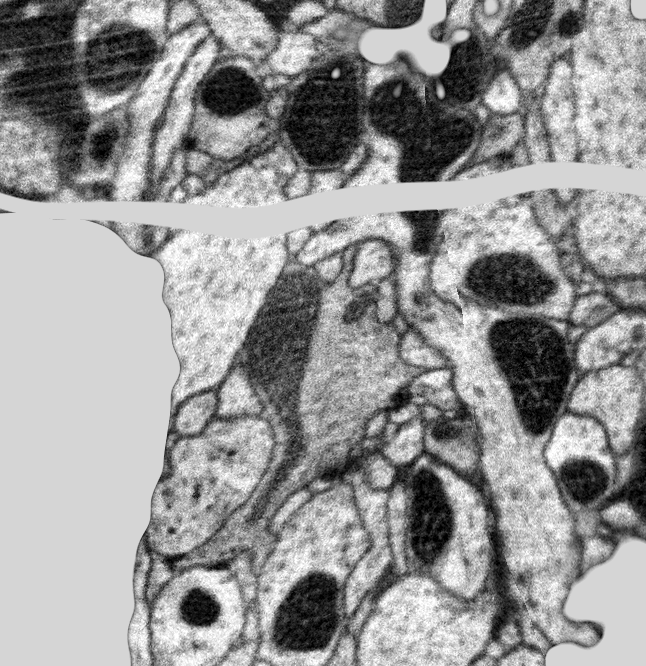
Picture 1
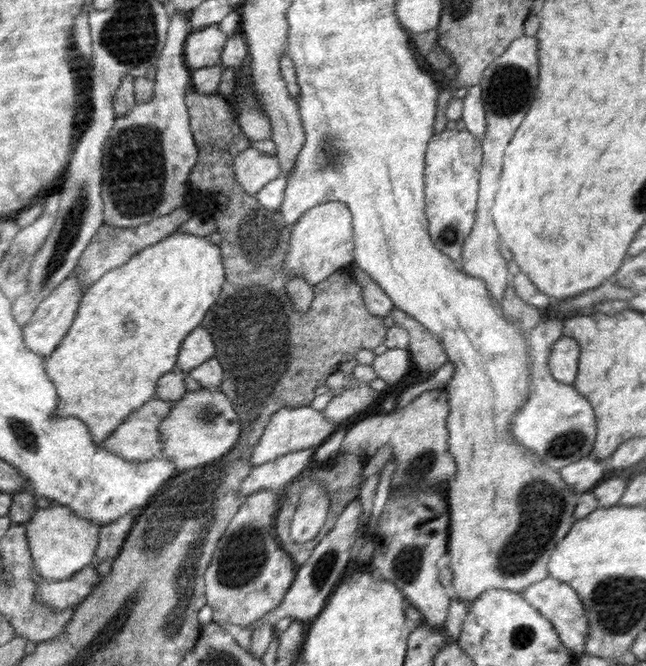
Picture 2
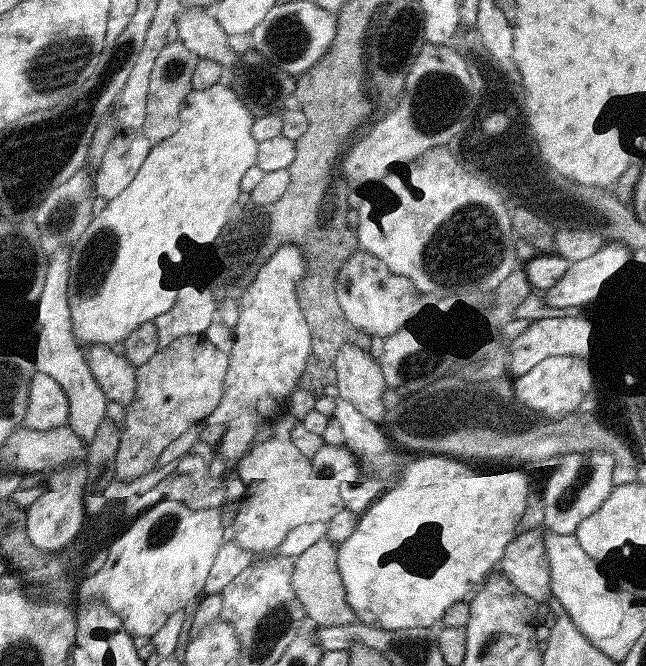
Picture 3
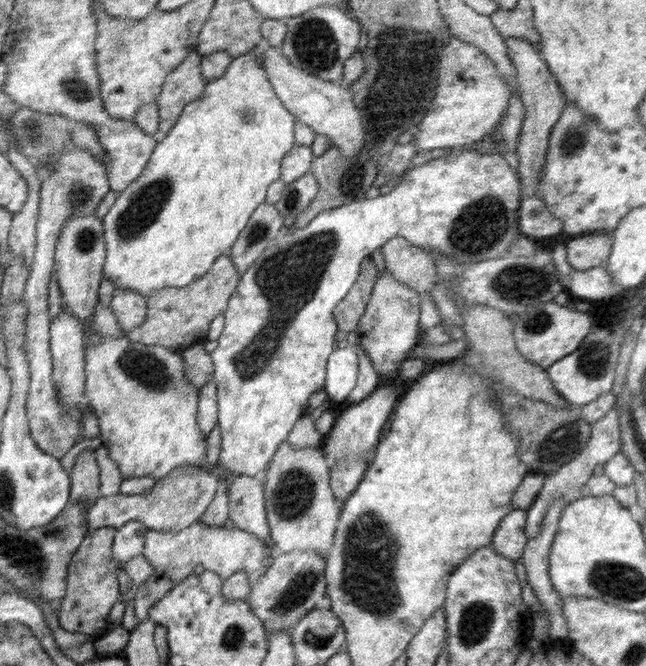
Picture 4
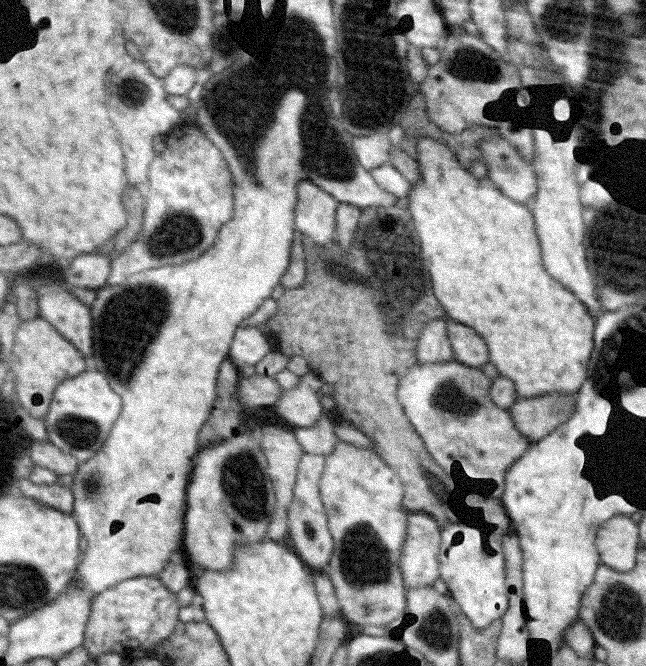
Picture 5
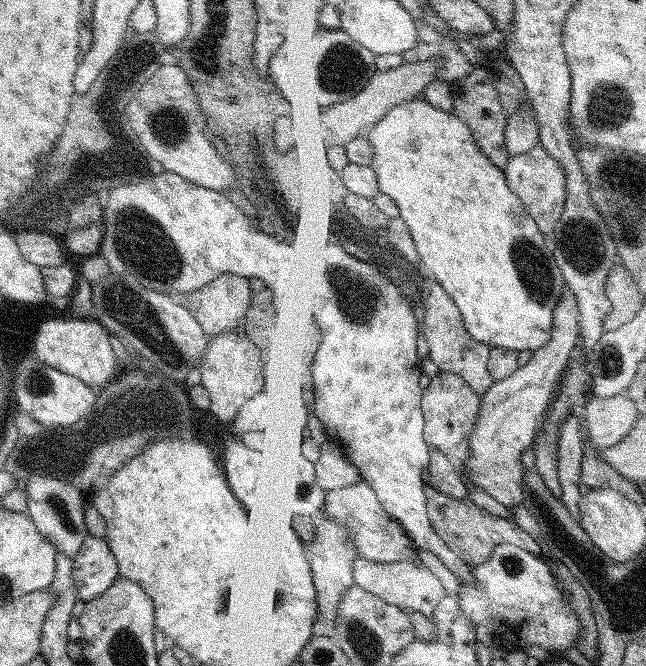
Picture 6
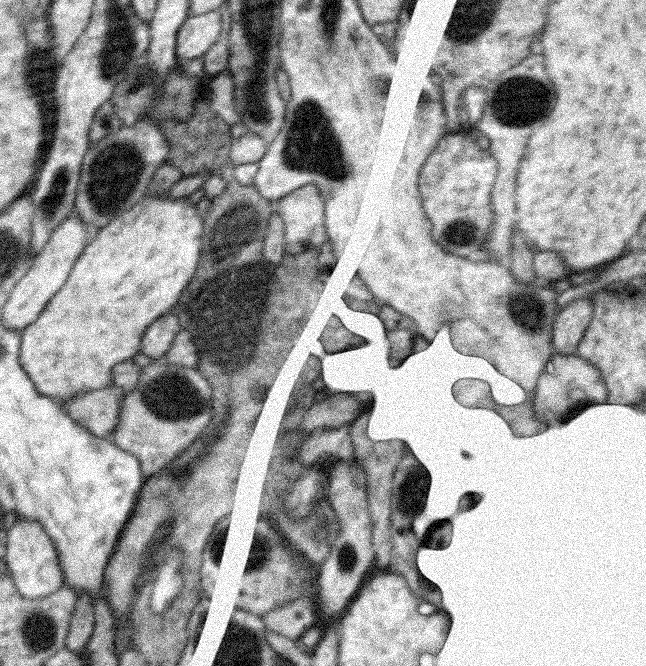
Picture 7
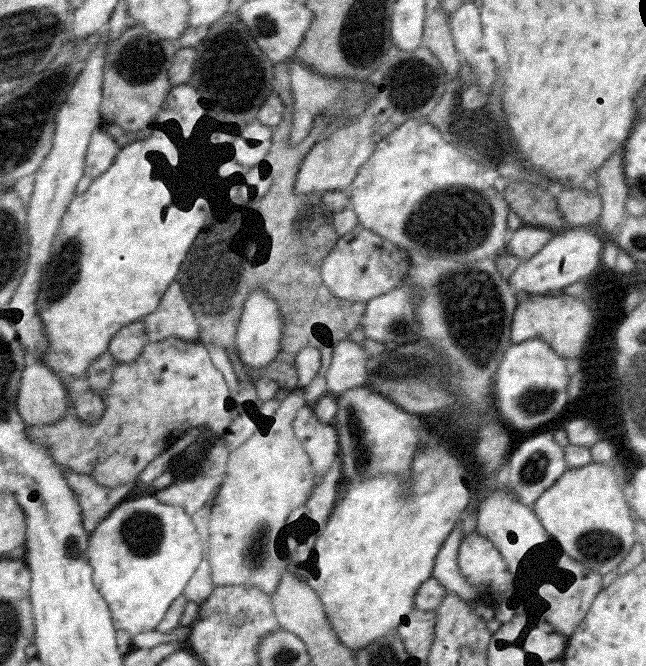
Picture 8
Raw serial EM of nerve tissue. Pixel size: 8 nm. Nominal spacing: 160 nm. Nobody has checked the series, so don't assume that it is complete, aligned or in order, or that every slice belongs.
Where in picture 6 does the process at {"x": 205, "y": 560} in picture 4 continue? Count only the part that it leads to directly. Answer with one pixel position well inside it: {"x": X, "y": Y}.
{"x": 410, "y": 586}

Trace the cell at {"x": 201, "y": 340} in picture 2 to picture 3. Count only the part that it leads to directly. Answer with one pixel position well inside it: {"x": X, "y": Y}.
{"x": 142, "y": 346}

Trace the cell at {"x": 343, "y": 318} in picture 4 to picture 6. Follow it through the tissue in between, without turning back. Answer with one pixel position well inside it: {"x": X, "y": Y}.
{"x": 265, "y": 331}

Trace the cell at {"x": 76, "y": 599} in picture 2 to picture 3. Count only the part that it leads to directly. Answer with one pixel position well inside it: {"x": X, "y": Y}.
{"x": 12, "y": 651}

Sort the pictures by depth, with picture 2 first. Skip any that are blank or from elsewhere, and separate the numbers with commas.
2, 7, 5, 1, 8, 3, 6, 4

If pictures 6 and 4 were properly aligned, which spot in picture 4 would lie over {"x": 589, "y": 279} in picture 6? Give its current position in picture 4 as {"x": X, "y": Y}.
{"x": 67, "y": 228}

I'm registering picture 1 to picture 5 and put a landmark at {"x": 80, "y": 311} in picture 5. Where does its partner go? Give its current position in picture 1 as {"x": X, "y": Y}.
{"x": 587, "y": 353}

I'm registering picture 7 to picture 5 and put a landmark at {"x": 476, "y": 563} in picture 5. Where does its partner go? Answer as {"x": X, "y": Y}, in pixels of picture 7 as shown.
{"x": 163, "y": 567}

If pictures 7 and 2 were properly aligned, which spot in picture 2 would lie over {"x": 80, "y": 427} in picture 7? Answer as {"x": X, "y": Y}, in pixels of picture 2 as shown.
{"x": 106, "y": 439}

